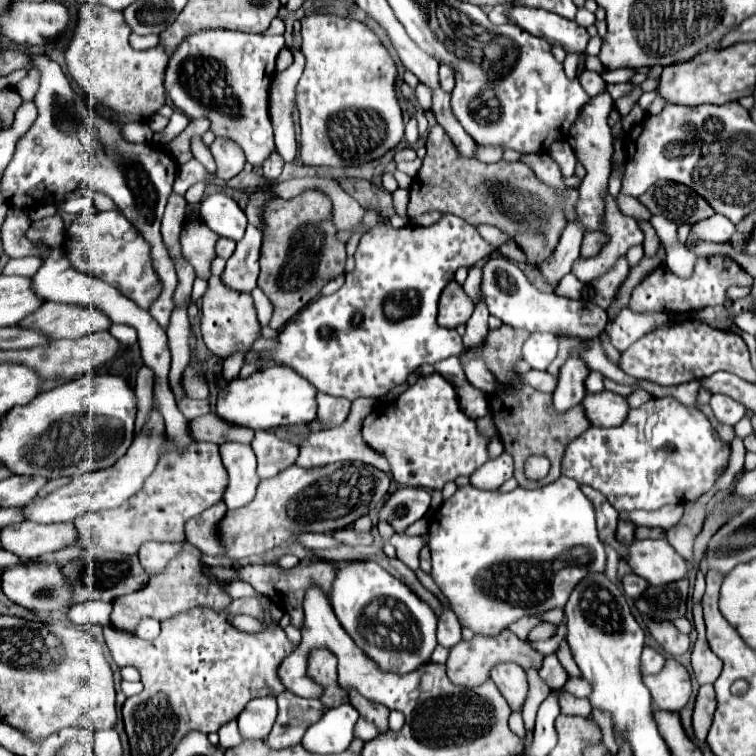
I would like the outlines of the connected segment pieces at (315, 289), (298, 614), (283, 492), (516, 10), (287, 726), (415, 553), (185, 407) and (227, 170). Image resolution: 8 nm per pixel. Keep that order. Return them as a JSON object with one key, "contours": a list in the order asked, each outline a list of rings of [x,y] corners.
{"contours":[[[[305,191],[285,201],[275,199],[265,207],[267,235],[263,239],[263,259],[259,287],[275,305],[271,327],[281,329],[307,303],[317,299],[319,291],[331,279],[345,275],[345,243],[335,239],[337,229],[331,223],[331,201],[319,191]]],[[[305,557],[291,569],[283,569],[279,565],[243,565],[243,567],[237,569],[237,577],[235,579],[247,581],[249,585],[255,587],[255,591],[259,591],[261,595],[273,599],[273,603],[277,607],[281,607],[283,611],[289,611],[291,623],[295,627],[301,627],[303,625],[303,595],[305,595],[305,589],[311,583],[317,583],[317,585],[321,585],[321,589],[325,593],[329,593],[333,577],[335,577],[335,567],[331,563],[319,561],[315,557]]],[[[333,463],[315,469],[287,467],[271,479],[263,479],[257,487],[255,499],[241,509],[229,511],[219,523],[223,535],[225,555],[233,561],[261,555],[273,547],[283,545],[299,533],[333,533],[351,525],[355,519],[379,509],[387,491],[389,475],[365,463]]],[[[511,5],[509,19],[531,35],[539,35],[551,45],[561,45],[567,53],[585,53],[585,47],[589,43],[585,27],[577,25],[571,19],[563,19],[561,15],[547,13],[543,9]]],[[[285,691],[277,695],[279,715],[267,737],[271,749],[285,749],[301,743],[305,731],[325,715],[325,705],[319,699],[303,699]]],[[[395,533],[389,543],[399,551],[399,559],[409,565],[414,572],[419,567],[419,551],[423,547],[423,537],[409,537],[405,533]]],[[[181,399],[181,401],[177,403],[177,407],[183,411],[183,415],[185,415],[187,419],[195,419],[195,417],[199,417],[199,415],[209,413],[209,401],[207,401],[207,399],[203,399],[203,401]]],[[[215,137],[215,141],[211,143],[211,153],[215,157],[215,163],[217,163],[217,177],[227,181],[231,177],[235,177],[237,173],[243,171],[243,165],[245,165],[245,155],[243,155],[243,149],[231,141],[231,139],[219,139]]]]}

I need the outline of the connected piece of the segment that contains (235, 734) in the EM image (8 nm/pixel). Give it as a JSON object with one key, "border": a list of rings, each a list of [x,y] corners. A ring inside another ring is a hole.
{"border":[[[231,719],[231,721],[227,721],[219,731],[219,745],[223,747],[223,749],[229,749],[229,747],[235,747],[235,745],[239,745],[241,741],[243,741],[243,737],[239,735],[239,729],[237,729],[237,721],[235,719]]]}

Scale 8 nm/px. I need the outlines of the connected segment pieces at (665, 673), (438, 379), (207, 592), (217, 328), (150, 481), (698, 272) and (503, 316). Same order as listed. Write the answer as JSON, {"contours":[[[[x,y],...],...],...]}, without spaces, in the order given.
{"contours":[[[[667,659],[663,671],[657,675],[645,675],[643,683],[651,691],[657,709],[679,711],[691,697],[691,677],[677,659]]],[[[433,373],[425,379],[417,379],[417,383],[405,393],[401,393],[397,401],[375,407],[363,421],[363,439],[373,451],[381,453],[389,461],[393,481],[409,487],[443,489],[445,483],[455,481],[461,475],[469,477],[485,461],[489,461],[487,437],[481,437],[475,427],[475,421],[459,409],[453,385],[447,383],[447,379],[443,379],[439,373]]],[[[185,543],[185,551],[177,559],[173,559],[161,575],[151,579],[147,583],[147,587],[115,599],[113,613],[111,613],[111,625],[123,633],[135,635],[135,627],[139,625],[139,621],[143,617],[153,617],[157,621],[165,621],[183,611],[195,609],[195,607],[211,607],[215,611],[223,611],[229,607],[229,603],[231,603],[231,597],[225,591],[225,587],[203,573],[203,567],[199,561],[199,551],[193,545]]],[[[211,277],[209,279],[209,287],[207,293],[203,295],[203,317],[201,317],[201,331],[203,331],[203,339],[205,345],[209,347],[209,351],[213,351],[219,357],[229,357],[237,351],[251,351],[251,345],[261,337],[261,325],[259,319],[255,315],[255,305],[251,295],[247,293],[237,293],[237,291],[229,291],[219,277]]],[[[163,433],[163,443],[169,451],[159,457],[155,471],[147,477],[139,495],[133,495],[117,509],[87,513],[73,521],[77,527],[75,547],[99,547],[121,555],[137,555],[139,547],[147,541],[185,541],[185,521],[223,499],[227,471],[219,459],[219,447],[215,443],[191,443],[183,455],[175,451],[175,443],[167,439],[167,433]]],[[[699,257],[695,263],[695,273],[691,279],[681,279],[665,265],[655,269],[649,277],[645,277],[631,295],[629,309],[633,313],[645,311],[661,311],[661,313],[677,313],[677,311],[699,311],[705,307],[723,305],[727,301],[729,287],[753,287],[753,277],[743,271],[733,259],[729,257]]],[[[491,257],[483,265],[481,291],[491,315],[499,317],[505,325],[525,331],[551,331],[555,335],[569,335],[579,339],[597,339],[607,325],[607,313],[591,301],[575,301],[559,297],[553,291],[541,291],[527,281],[523,271],[505,257]]]]}

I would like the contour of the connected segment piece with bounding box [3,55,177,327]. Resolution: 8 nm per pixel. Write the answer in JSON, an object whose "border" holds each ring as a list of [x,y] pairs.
{"border":[[[33,55],[31,67],[39,71],[39,89],[33,99],[37,107],[37,119],[27,135],[19,139],[15,155],[3,173],[5,201],[15,207],[35,209],[47,203],[61,203],[87,189],[109,195],[119,211],[151,243],[153,265],[163,281],[163,293],[153,303],[149,313],[159,325],[167,327],[175,307],[173,295],[177,287],[177,275],[163,245],[159,225],[171,195],[173,181],[177,177],[177,161],[173,161],[173,157],[159,147],[123,141],[121,125],[91,113],[87,101],[71,89],[61,67],[47,55]]]}

